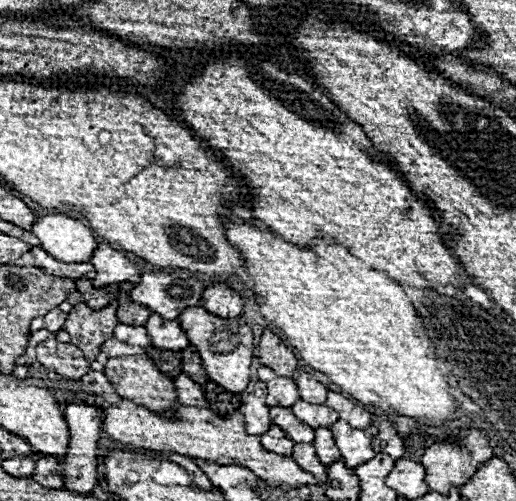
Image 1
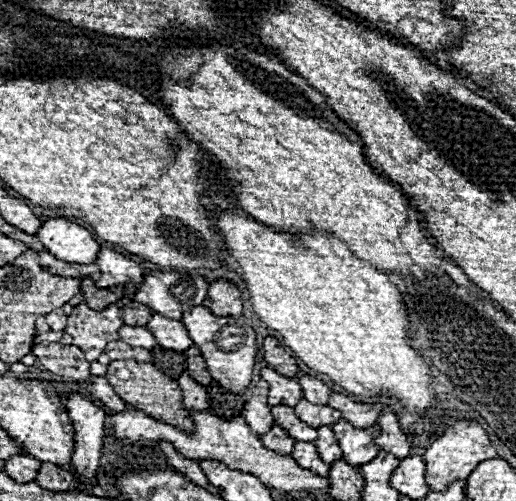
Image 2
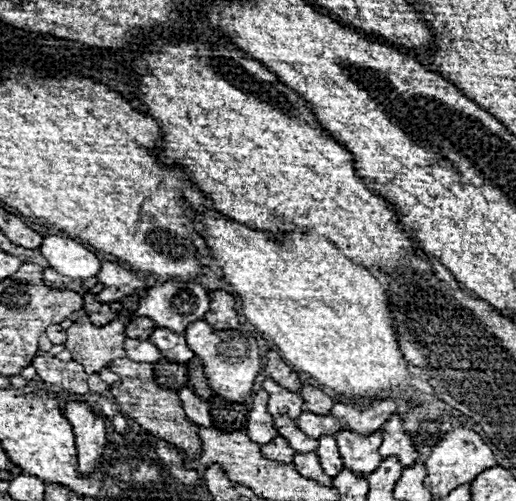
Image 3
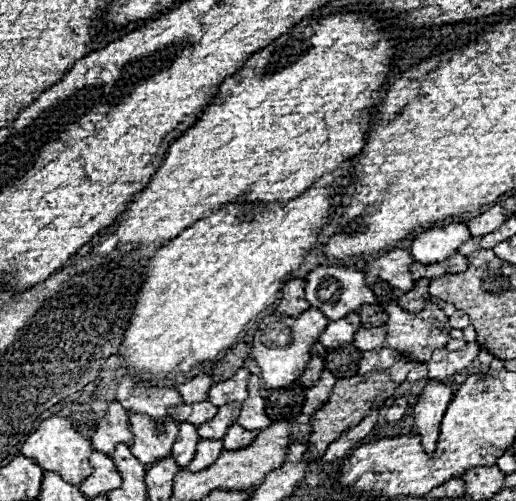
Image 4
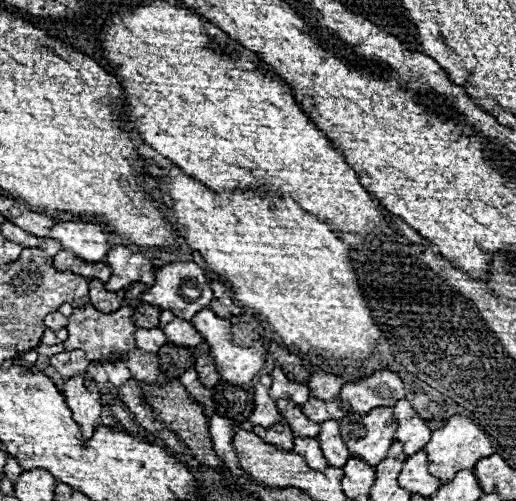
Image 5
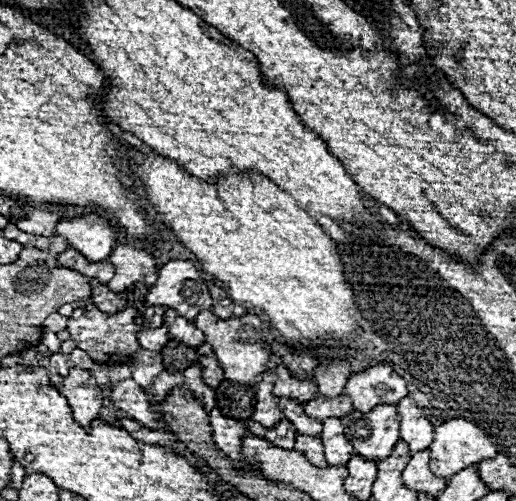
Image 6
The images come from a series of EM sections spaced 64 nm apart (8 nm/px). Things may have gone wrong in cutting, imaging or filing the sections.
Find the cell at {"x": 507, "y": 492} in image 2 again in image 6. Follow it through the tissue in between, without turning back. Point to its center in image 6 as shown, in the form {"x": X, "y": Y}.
{"x": 499, "y": 474}

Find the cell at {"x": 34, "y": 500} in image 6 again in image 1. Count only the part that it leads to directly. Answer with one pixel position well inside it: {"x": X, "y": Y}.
{"x": 21, "y": 467}

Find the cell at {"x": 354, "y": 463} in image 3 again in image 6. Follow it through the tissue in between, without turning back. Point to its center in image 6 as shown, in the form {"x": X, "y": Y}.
{"x": 375, "y": 434}

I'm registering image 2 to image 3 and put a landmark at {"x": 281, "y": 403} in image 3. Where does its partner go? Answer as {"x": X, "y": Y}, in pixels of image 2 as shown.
{"x": 281, "y": 392}

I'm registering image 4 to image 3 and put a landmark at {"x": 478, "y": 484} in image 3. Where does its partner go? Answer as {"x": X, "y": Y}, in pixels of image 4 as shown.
{"x": 38, "y": 475}

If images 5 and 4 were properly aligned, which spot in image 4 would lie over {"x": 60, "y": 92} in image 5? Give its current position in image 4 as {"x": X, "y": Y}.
{"x": 455, "y": 92}

